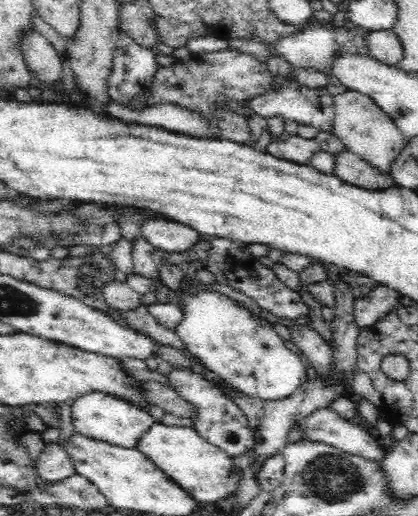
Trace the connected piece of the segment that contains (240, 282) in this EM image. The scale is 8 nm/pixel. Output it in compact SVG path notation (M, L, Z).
M210 238L208 241L212 244L210 249L213 253L206 261L205 269L216 276L216 283L237 289L254 299L258 307L271 312L280 319L300 319L300 317L309 315L309 308L303 303L299 292L291 290L283 282L280 282L274 271L264 266L264 260L254 257L246 245L223 238Z

